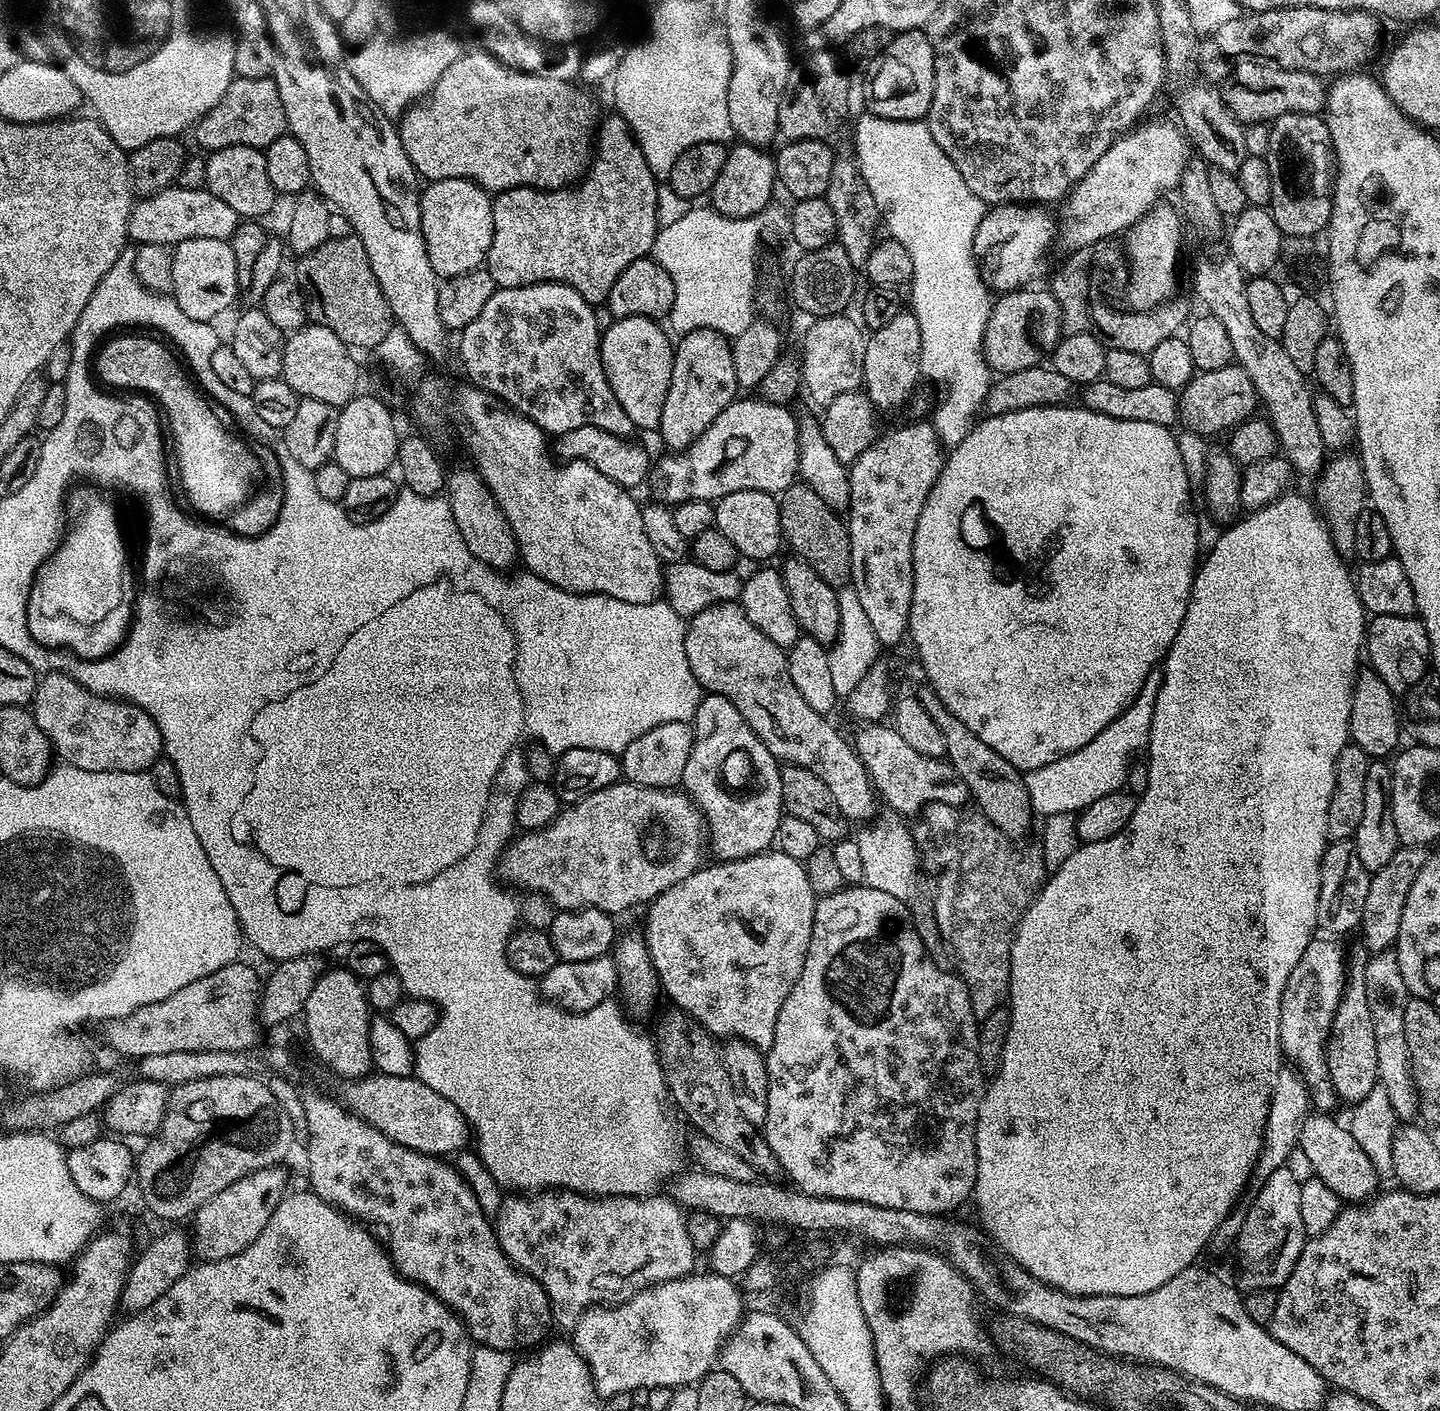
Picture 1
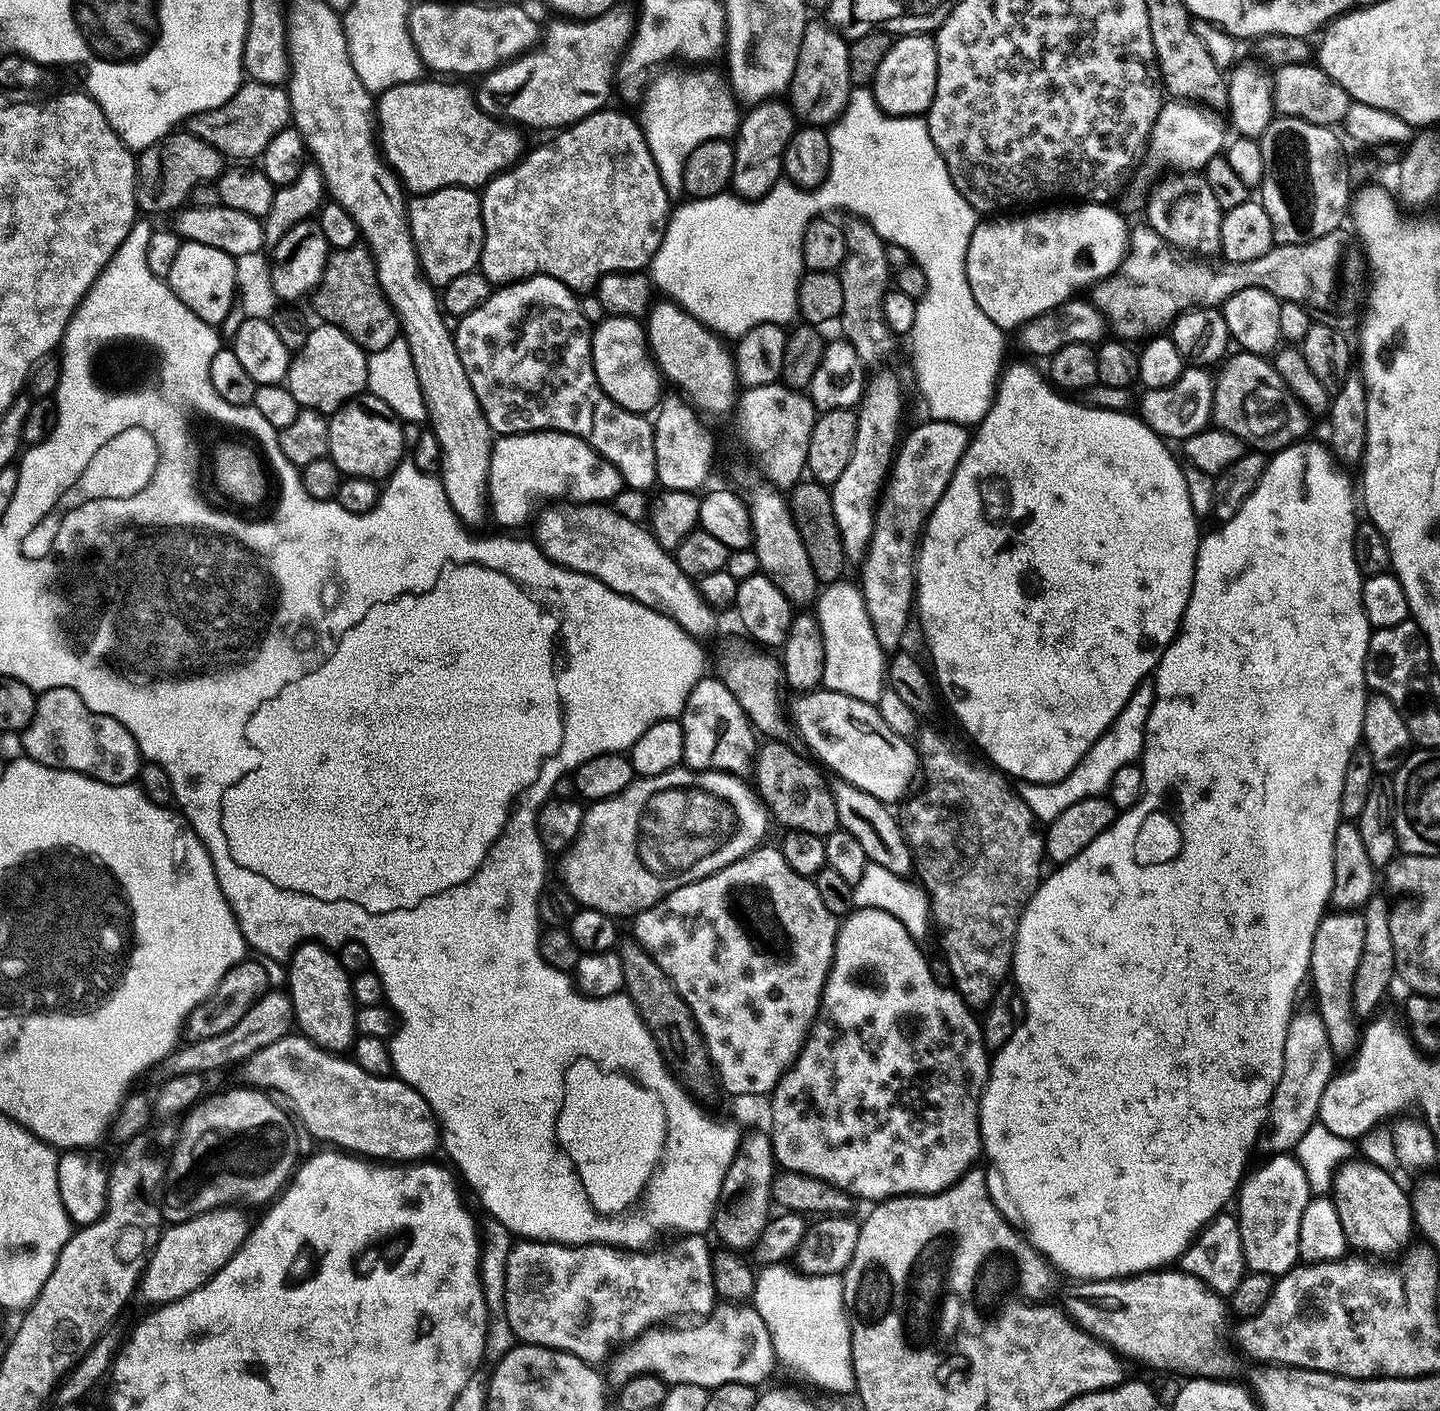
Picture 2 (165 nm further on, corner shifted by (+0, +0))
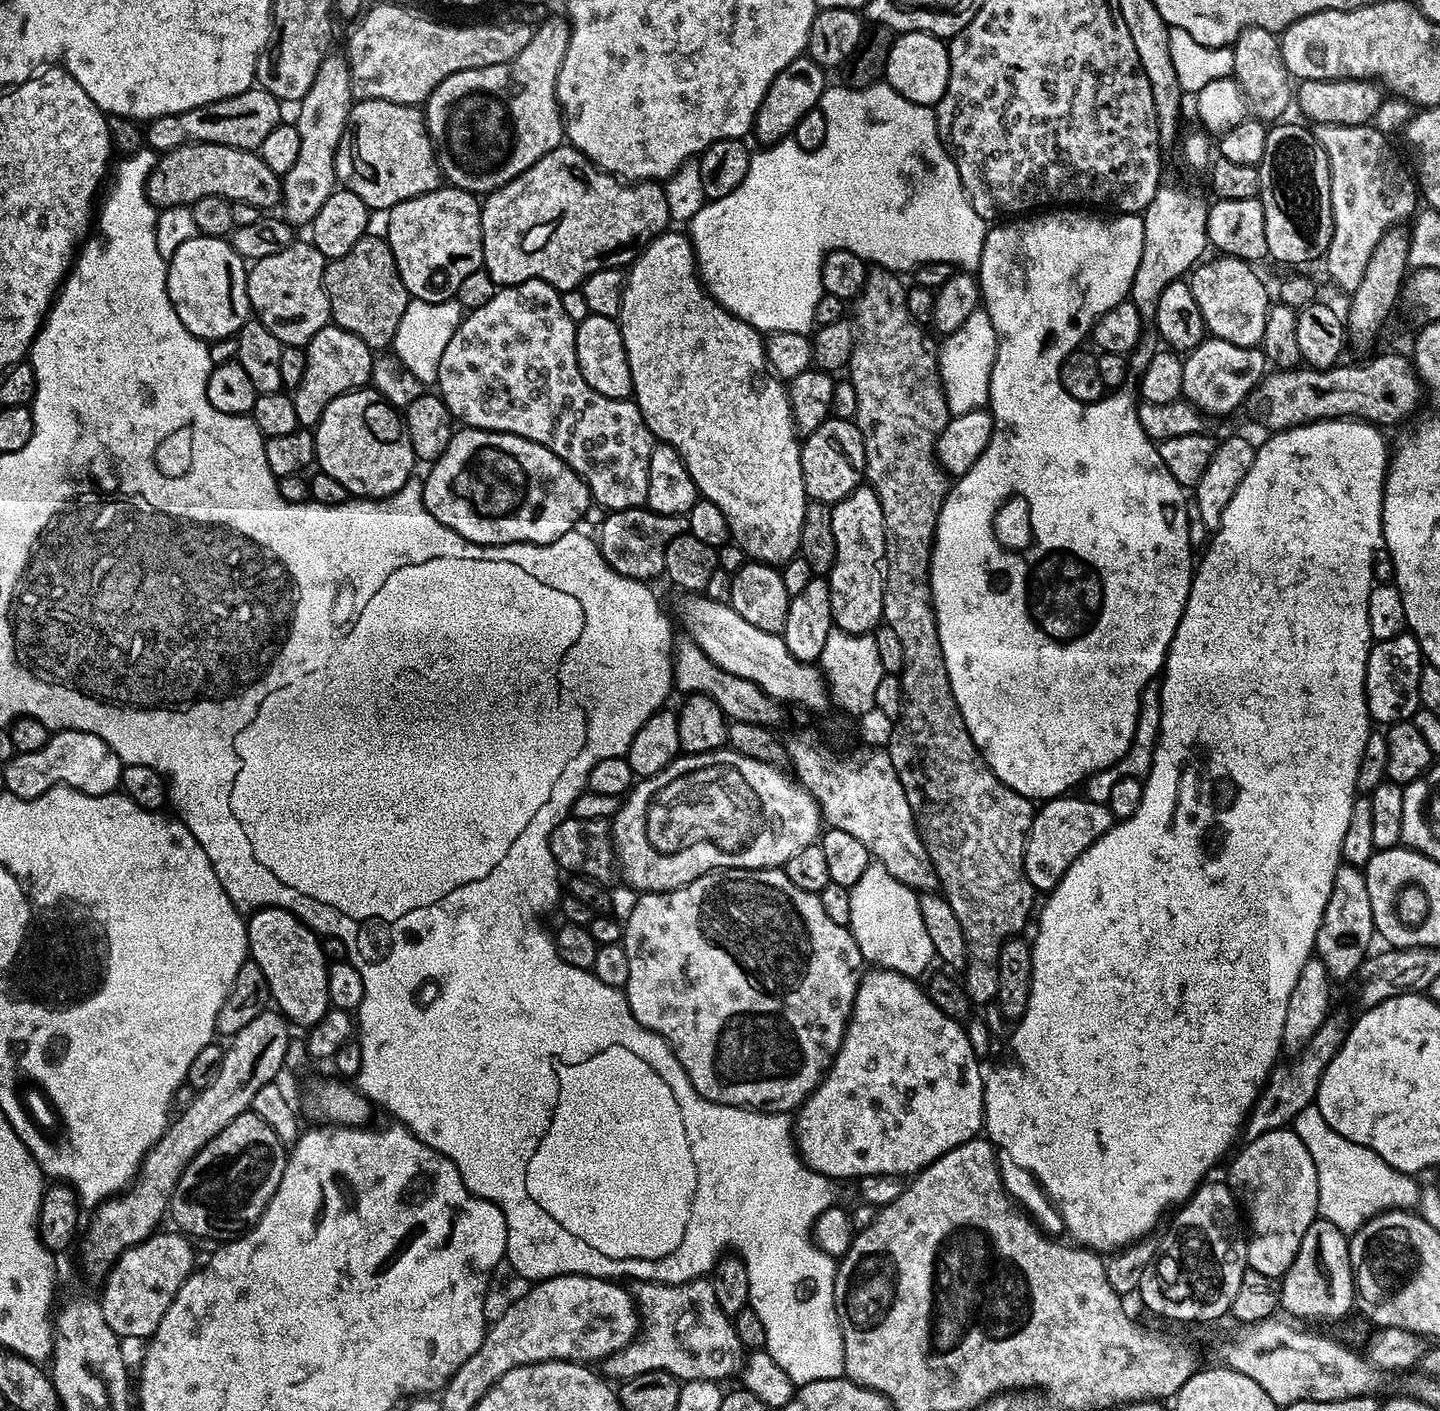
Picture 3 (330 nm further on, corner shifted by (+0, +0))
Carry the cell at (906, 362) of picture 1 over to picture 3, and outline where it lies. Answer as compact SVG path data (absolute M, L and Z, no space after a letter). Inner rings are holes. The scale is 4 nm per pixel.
M861 486L831 509L836 557L826 579L832 622L850 635L871 633L884 614L884 519L880 499L871 486Z

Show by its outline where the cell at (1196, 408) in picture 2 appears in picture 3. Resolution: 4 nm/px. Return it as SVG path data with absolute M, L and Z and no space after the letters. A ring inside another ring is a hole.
M1206 338L1200 345L1183 357L1184 391L1183 399L1200 409L1205 417L1228 416L1236 407L1243 405L1253 388L1266 375L1266 361L1263 348L1234 346L1225 340Z

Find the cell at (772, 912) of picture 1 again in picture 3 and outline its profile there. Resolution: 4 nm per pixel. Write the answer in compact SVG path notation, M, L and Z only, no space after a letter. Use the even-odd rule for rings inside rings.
M722 868L719 872L699 876L684 888L640 894L634 910L626 912L623 925L622 943L626 950L626 962L630 966L630 978L626 978L622 989L624 997L636 1021L659 1034L672 1047L672 1053L686 1070L694 1090L715 1104L785 1114L799 1109L804 1099L820 1085L842 1046L844 1031L852 1017L852 1003L866 968L864 955L858 950L851 931L827 916L826 910L822 910L819 895L794 886L794 882L790 882L788 875L780 868Z

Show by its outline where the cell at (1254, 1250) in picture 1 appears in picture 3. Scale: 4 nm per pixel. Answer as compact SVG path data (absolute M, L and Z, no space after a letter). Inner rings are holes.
M1288 1126L1270 1130L1243 1146L1240 1153L1237 1151L1231 1157L1226 1183L1242 1205L1250 1229L1248 1267L1258 1270L1258 1274L1283 1278L1298 1254L1298 1246L1302 1246L1302 1234L1318 1218L1318 1174L1314 1170L1314 1158L1302 1146L1302 1138Z

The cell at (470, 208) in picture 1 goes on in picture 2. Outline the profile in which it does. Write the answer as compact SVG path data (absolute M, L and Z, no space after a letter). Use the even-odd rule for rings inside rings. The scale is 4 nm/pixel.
M436 188L433 192L413 195L406 207L420 270L429 284L449 284L458 278L458 274L471 272L479 265L484 245L484 223L480 196L473 189Z

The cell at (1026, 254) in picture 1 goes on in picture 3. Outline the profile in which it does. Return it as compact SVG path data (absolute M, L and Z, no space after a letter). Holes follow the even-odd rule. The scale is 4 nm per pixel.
M1048 210L1043 214L1033 215L1031 218L1009 219L1007 222L997 223L985 231L984 249L980 255L980 267L978 269L978 283L980 285L980 295L983 303L986 305L987 314L992 319L992 325L996 331L998 341L996 357L994 358L994 370L992 371L992 381L990 382L990 390L988 391L988 404L992 413L992 437L986 446L986 450L978 458L978 462L974 462L972 469L964 476L959 477L949 487L948 496L944 499L944 505L938 514L936 538L932 541L932 566L928 570L930 582L932 583L932 607L936 609L938 638L942 646L942 654L946 658L946 670L950 674L950 686L952 687L954 698L958 702L958 710L966 722L972 740L976 743L976 748L983 754L984 761L990 766L990 770L1003 784L1010 786L1010 790L1027 796L1033 802L1043 802L1071 793L1075 789L1072 788L1075 784L1076 787L1083 785L1089 776L1100 772L1103 768L1108 768L1110 765L1116 764L1127 754L1128 747L1131 746L1132 739L1136 733L1136 719L1138 718L1138 710L1140 709L1140 695L1144 687L1151 680L1157 679L1161 675L1164 667L1164 658L1168 655L1168 647L1174 638L1174 630L1184 613L1186 598L1190 592L1192 573L1194 571L1194 556L1192 560L1194 547L1187 533L1188 500L1186 499L1185 489L1181 488L1179 482L1172 477L1170 470L1166 470L1166 462L1162 462L1162 458L1158 455L1157 445L1146 434L1146 430L1142 430L1140 419L1134 407L1134 400L1131 400L1128 396L1120 396L1124 394L1108 394L1099 400L1095 400L1092 404L1083 404L1074 398L1070 398L1070 394L1066 394L1066 390L1060 381L1060 367L1062 366L1062 362L1071 352L1077 351L1083 345L1080 343L1086 340L1092 325L1095 324L1098 317L1109 312L1114 306L1118 306L1123 300L1129 299L1131 284L1134 282L1134 274L1137 273L1139 259L1142 258L1143 215L1112 214L1109 215L1110 218L1107 220L1104 216L1087 216L1084 212L1087 211Z

